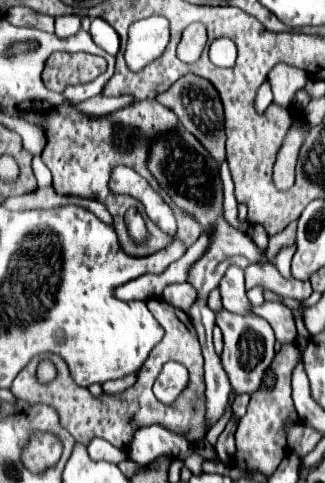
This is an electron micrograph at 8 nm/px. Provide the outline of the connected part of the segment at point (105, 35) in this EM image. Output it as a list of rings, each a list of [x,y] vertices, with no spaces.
[[[98,17],[92,19],[90,35],[92,35],[94,43],[98,43],[106,53],[110,53],[110,55],[116,55],[118,53],[120,37],[116,35],[116,31],[112,31],[112,27],[104,19],[98,19]]]

